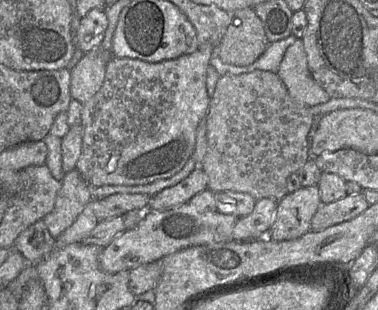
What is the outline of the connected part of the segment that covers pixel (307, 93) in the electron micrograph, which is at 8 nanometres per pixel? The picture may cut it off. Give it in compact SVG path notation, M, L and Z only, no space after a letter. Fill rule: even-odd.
M301 38L287 48L277 74L291 98L300 105L311 108L331 98L312 77Z

